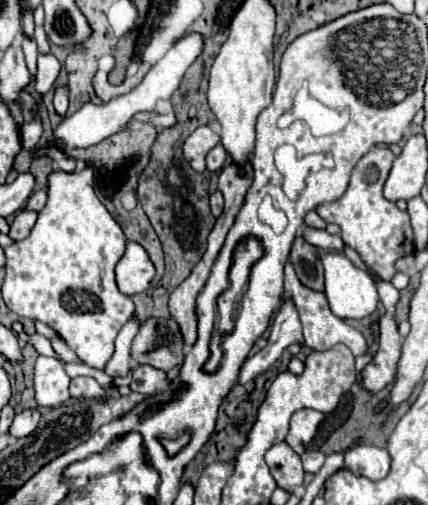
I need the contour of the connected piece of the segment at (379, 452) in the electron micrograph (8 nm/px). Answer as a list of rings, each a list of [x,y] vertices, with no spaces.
[[[362,444],[346,452],[344,464],[358,476],[366,476],[370,480],[382,480],[390,472],[390,454],[386,448]]]

